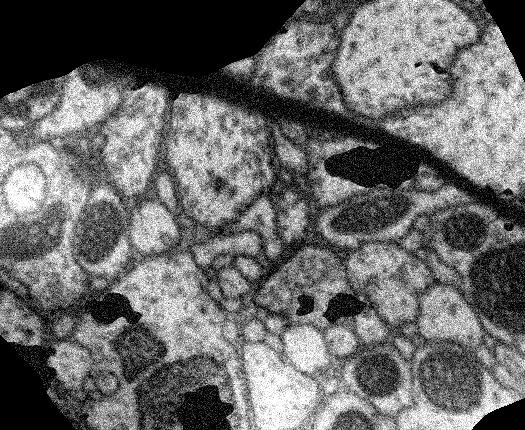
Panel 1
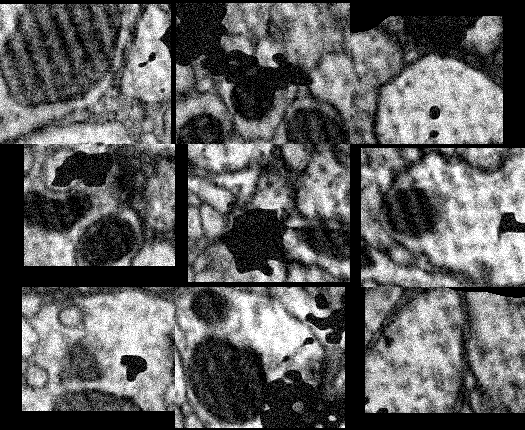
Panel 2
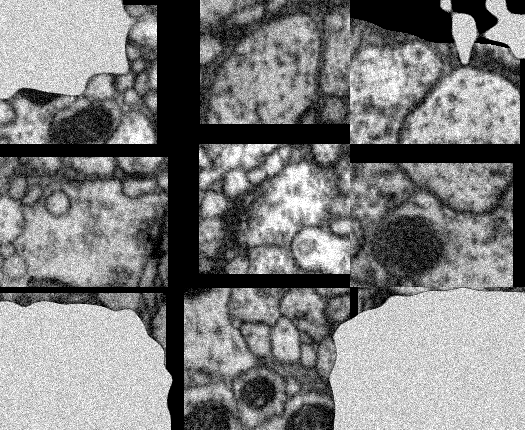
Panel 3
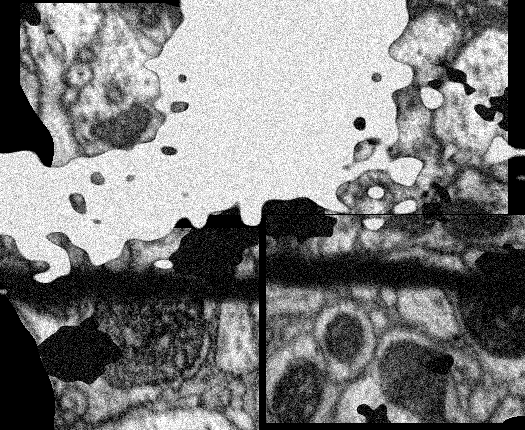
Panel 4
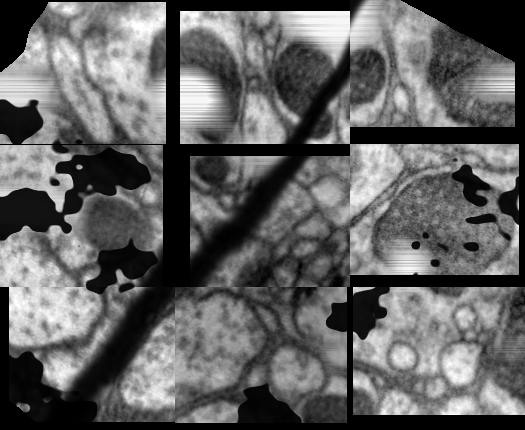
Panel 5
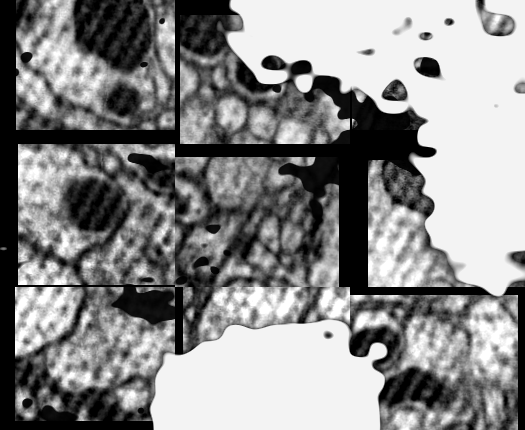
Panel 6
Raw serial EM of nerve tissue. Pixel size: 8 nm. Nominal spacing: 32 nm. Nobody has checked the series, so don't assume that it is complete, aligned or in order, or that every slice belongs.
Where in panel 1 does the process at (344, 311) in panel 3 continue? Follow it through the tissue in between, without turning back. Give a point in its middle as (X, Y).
(412, 242)

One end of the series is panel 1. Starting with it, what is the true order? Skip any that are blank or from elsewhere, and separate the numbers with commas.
1, 2, 6, 5, 4, 3

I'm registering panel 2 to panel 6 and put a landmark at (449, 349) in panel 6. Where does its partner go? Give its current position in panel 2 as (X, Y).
(31, 254)

